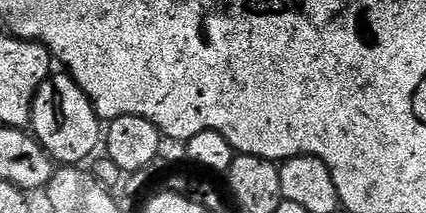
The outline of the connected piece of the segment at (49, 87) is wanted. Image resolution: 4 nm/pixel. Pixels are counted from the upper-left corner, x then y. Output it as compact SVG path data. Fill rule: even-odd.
M63 71L52 72L47 81L41 83L33 103L29 129L52 162L63 167L82 166L101 145L101 122L91 101L78 83Z

